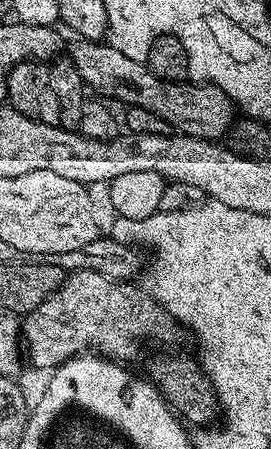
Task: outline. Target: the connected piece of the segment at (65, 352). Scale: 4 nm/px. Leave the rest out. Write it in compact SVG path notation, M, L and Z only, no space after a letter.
M76 270L68 273L58 288L21 322L21 338L25 343L25 358L39 370L54 371L62 362L94 352L112 360L123 357L135 342L156 342L159 346L179 346L185 337L183 325L146 289L134 281L118 282L101 276L101 272Z

